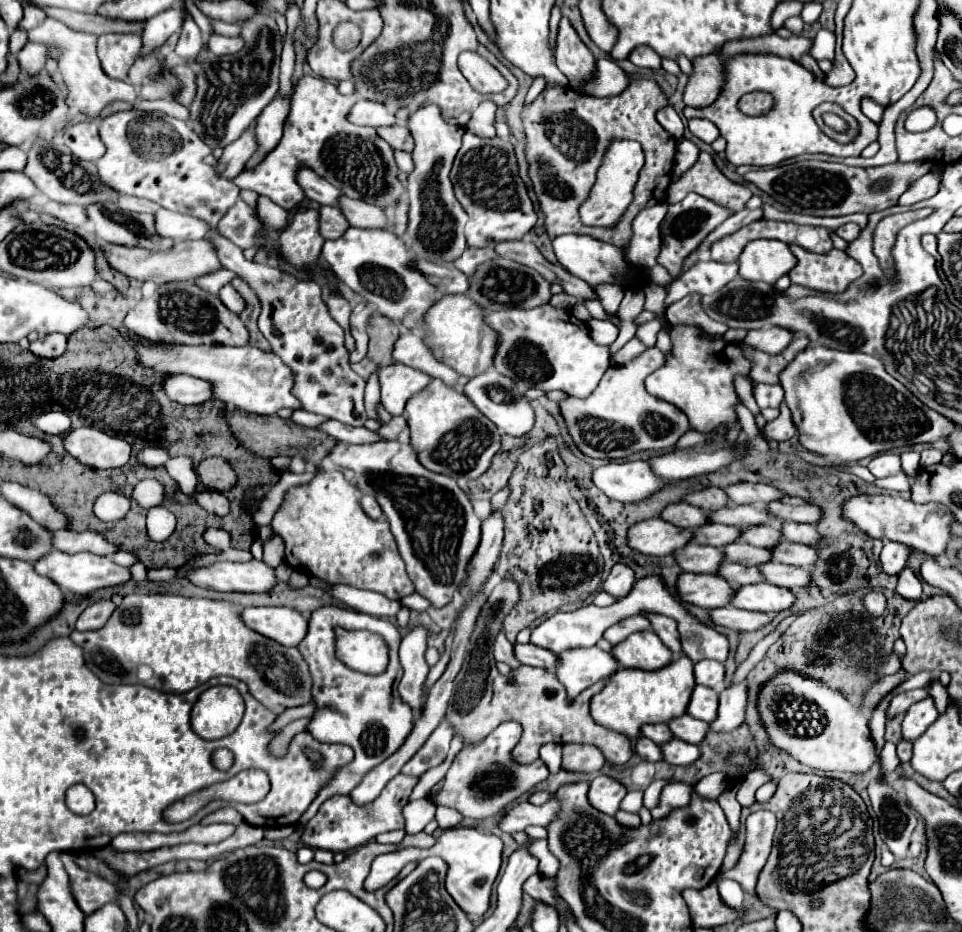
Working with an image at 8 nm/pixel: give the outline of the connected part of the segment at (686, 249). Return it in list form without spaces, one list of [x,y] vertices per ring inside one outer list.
[[[689,193],[683,201],[679,203],[673,203],[669,205],[667,209],[667,215],[665,219],[661,221],[659,229],[661,229],[661,239],[663,239],[663,247],[661,247],[661,253],[657,257],[659,265],[663,265],[669,275],[673,279],[677,279],[681,275],[681,269],[683,269],[683,263],[685,263],[685,257],[689,257],[689,253],[693,253],[701,243],[703,239],[717,227],[721,225],[731,213],[719,205],[715,205],[713,201],[697,195],[697,193]]]

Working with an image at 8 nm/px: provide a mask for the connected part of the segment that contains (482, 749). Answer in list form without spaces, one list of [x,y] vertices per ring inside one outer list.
[[[505,721],[495,731],[491,731],[483,743],[475,747],[465,745],[453,759],[445,775],[445,785],[437,795],[435,803],[453,807],[461,815],[471,819],[485,819],[485,817],[499,815],[507,805],[515,803],[517,797],[521,797],[523,793],[529,793],[533,785],[537,785],[549,775],[549,769],[541,759],[533,761],[531,765],[517,765],[511,761],[509,753],[517,745],[521,731],[523,729],[519,723]]]

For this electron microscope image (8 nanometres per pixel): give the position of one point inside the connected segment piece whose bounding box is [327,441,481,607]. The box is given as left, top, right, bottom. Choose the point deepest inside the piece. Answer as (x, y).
(432, 520)

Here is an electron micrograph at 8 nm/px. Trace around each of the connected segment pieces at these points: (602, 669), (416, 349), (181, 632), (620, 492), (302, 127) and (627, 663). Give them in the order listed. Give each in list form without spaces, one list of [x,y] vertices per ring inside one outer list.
[[[599,647],[567,649],[565,653],[559,653],[559,657],[561,661],[557,661],[557,669],[553,669],[553,673],[561,679],[561,685],[565,685],[569,701],[599,679],[615,673],[619,667],[617,661]]]
[[[403,333],[399,337],[399,341],[395,343],[393,359],[397,363],[409,365],[413,369],[421,369],[423,373],[429,373],[429,377],[445,381],[445,385],[449,385],[449,387],[455,387],[457,381],[459,381],[459,375],[453,369],[449,369],[447,365],[441,365],[433,357],[433,353],[425,347],[425,343],[421,341],[419,335]]]
[[[131,593],[113,611],[105,627],[97,631],[73,631],[71,639],[85,649],[85,661],[93,673],[105,683],[141,683],[165,693],[187,693],[211,677],[229,675],[247,683],[249,693],[263,705],[281,713],[289,707],[307,705],[311,701],[311,679],[307,663],[297,647],[283,647],[257,631],[243,625],[239,609],[231,601],[213,601],[161,593]]]
[[[641,459],[595,467],[591,473],[591,481],[607,497],[623,503],[641,501],[663,487],[663,483],[653,475],[649,465]]]
[[[301,77],[295,85],[291,111],[285,121],[285,129],[283,129],[283,137],[279,145],[253,171],[241,171],[241,175],[235,179],[235,185],[239,185],[241,189],[251,189],[259,195],[265,195],[283,209],[291,209],[306,200],[303,190],[298,183],[295,183],[295,171],[299,165],[309,165],[319,177],[327,179],[331,185],[337,185],[337,189],[341,189],[343,195],[351,199],[369,201],[369,205],[377,205],[385,211],[393,211],[405,195],[405,185],[397,177],[399,169],[393,159],[393,149],[383,139],[377,137],[375,129],[357,127],[347,121],[347,113],[357,99],[359,99],[357,95],[341,95],[331,81],[325,81],[319,77]]]
[[[631,633],[625,641],[617,643],[611,649],[611,655],[619,661],[621,667],[635,669],[661,669],[673,659],[673,653],[663,645],[663,641],[653,633]]]

